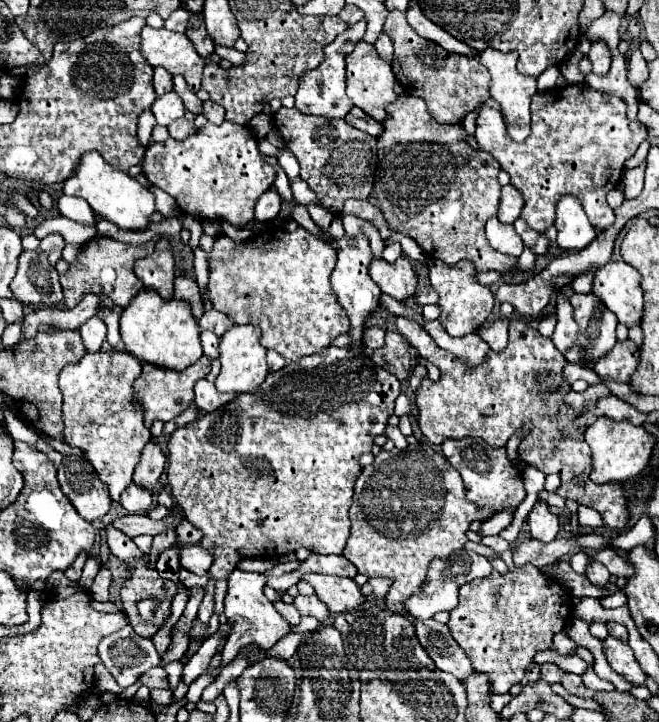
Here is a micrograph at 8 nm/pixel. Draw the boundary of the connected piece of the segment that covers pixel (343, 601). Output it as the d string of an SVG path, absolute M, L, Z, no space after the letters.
M305 575L303 581L307 581L317 597L329 607L331 613L345 613L353 611L355 607L365 603L365 595L361 593L361 587L347 577L331 577L331 575Z

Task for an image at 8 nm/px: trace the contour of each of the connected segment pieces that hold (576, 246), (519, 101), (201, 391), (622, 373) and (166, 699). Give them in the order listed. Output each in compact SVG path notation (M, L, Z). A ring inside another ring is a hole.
M573 197L561 199L557 205L557 243L561 249L581 251L595 239L595 229L589 227L583 207Z
M485 49L483 53L479 53L481 63L491 73L491 97L501 105L501 111L507 117L507 131L515 141L523 141L531 131L531 127L529 127L529 105L531 105L531 97L537 93L537 77L521 75L515 67L517 57L519 57L517 51L501 53L497 49Z
M199 379L195 383L195 407L207 411L215 411L217 407L229 403L229 399L233 399L235 395L229 393L219 393L215 383L209 383L207 379Z
M627 339L617 341L615 347L595 363L593 371L601 379L615 379L621 383L629 383L637 363L639 363L639 349L631 339Z
M153 689L151 701L159 703L159 705L169 705L173 701L173 691L171 689Z

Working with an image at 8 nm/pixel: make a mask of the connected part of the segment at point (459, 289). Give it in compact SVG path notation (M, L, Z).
M429 261L427 263L429 269L429 281L433 287L441 287L441 317L439 321L443 323L443 327L447 329L449 335L453 337L463 337L467 333L475 333L491 315L493 307L495 307L495 295L491 293L489 285L481 285L477 281L477 269L473 263L469 261L461 261L455 265L445 265L441 261Z

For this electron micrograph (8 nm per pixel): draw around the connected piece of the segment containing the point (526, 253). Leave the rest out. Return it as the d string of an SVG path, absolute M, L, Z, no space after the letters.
M525 247L523 253L521 253L519 259L517 259L517 267L519 267L521 271L527 271L527 269L531 269L533 265L535 265L535 253L533 253L529 247Z

